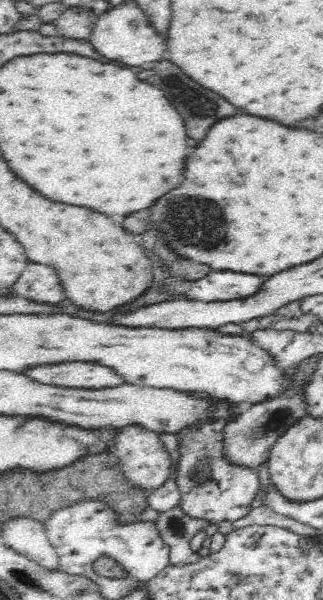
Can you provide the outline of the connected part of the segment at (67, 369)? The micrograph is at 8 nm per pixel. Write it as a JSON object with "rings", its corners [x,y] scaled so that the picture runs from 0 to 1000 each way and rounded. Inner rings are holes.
{"rings":[[[276,602],[142,603],[80,613],[80,628],[127,642],[232,648],[319,648],[384,640],[347,613]]]}

